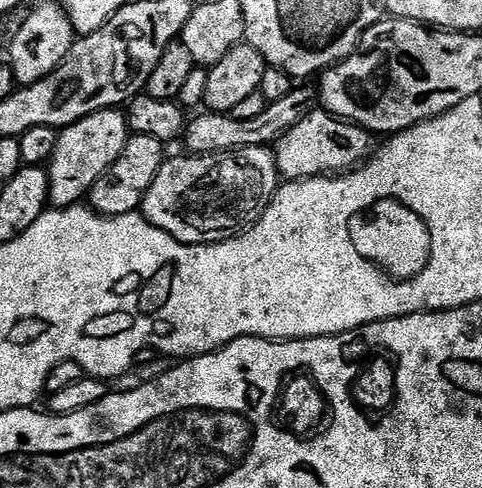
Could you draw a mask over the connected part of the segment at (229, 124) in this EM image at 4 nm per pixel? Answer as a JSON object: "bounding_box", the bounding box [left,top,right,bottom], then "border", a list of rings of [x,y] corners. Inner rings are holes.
{"bounding_box":[186,86,318,156],"border":[[[294,86],[290,90],[290,94],[286,94],[286,98],[282,98],[282,102],[274,102],[273,104],[268,104],[266,106],[266,110],[262,110],[262,114],[256,115],[255,118],[246,118],[245,120],[236,120],[235,118],[232,117],[231,114],[225,114],[223,112],[210,112],[207,110],[201,111],[199,114],[201,116],[196,116],[187,121],[186,124],[186,137],[188,136],[188,148],[187,151],[191,153],[191,155],[194,156],[209,156],[210,154],[214,154],[215,152],[233,152],[234,150],[238,150],[239,148],[262,148],[265,146],[272,146],[275,145],[275,142],[279,136],[284,136],[286,134],[286,130],[290,130],[290,126],[294,126],[298,122],[302,122],[302,118],[306,118],[306,114],[310,114],[314,110],[314,105],[317,103],[318,96],[315,91],[312,92],[308,88],[300,88],[300,86]]]}

